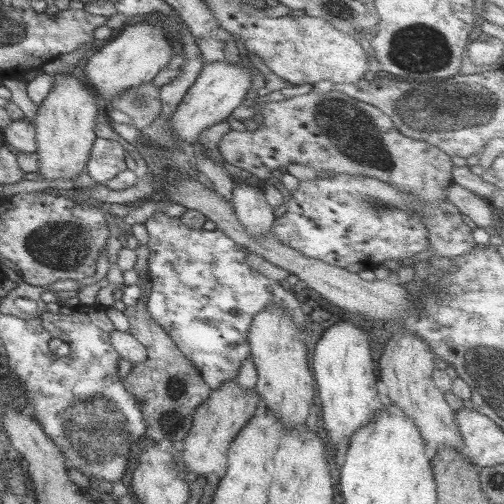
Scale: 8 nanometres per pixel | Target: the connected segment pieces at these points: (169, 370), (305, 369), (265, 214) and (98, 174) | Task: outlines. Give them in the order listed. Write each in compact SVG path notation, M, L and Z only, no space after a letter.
M141 299L127 306L123 313L130 323L128 332L146 347L147 359L146 362L134 364L130 373L121 381L123 387L136 396L135 399L142 407L147 437L156 443L182 442L189 433L195 410L208 400L211 390L199 370L184 356L171 336L152 320Z
M267 306L262 312L255 314L247 332L249 354L254 360L258 375L255 391L261 405L273 412L273 416L277 416L277 420L287 430L305 424L310 414L310 406L317 394L314 375L308 366L308 351L303 337L291 316L277 306Z
M238 179L232 187L231 204L238 221L252 236L265 236L276 220L262 190Z
M97 138L92 144L85 173L97 184L105 185L108 180L114 179L114 176L127 169L125 156L120 143Z

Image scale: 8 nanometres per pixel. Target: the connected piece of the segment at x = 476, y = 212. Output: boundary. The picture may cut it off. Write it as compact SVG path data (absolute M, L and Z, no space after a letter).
M454 183L446 188L444 194L448 197L448 202L456 206L461 215L469 216L478 228L494 229L496 226L496 221L498 221L496 210L488 202L466 190L466 188Z

